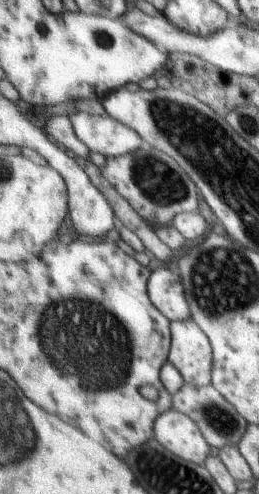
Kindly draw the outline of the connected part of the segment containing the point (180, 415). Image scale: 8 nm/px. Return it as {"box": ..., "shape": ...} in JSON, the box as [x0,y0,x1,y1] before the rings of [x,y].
{"box":[155,408,212,465],"shape":[[[172,408],[157,418],[155,435],[167,449],[199,465],[205,464],[212,450],[198,423],[178,409]]]}

